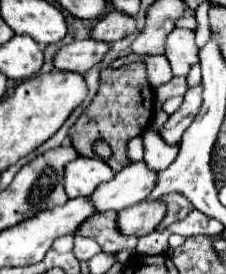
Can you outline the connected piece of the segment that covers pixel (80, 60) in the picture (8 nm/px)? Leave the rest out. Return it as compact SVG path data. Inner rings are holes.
M93 38L71 42L55 54L55 58L53 58L55 66L53 68L85 74L89 68L93 68L95 64L99 64L105 58L109 48L111 48L111 44L105 44L105 42L99 42Z

